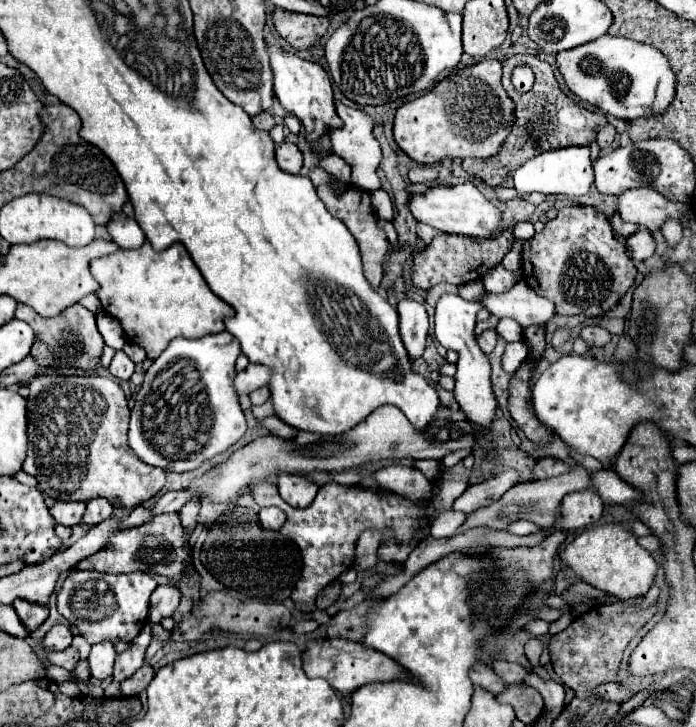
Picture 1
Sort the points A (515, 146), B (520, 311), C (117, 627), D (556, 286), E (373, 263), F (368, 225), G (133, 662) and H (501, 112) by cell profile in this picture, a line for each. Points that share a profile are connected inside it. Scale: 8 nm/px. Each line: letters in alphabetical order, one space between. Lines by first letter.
A
B
C
D
E F
G
H

